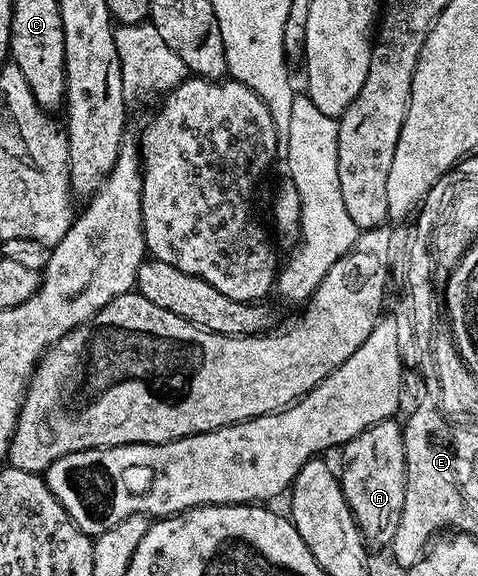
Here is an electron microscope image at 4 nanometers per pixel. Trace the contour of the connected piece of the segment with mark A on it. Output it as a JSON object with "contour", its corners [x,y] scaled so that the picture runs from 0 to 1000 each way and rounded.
{"contour":[[[826,726],[803,727],[766,743],[720,771],[720,813],[709,813],[711,847],[753,913],[753,927],[772,951],[810,951],[828,931],[833,898],[849,870],[849,780],[845,745]]]}

